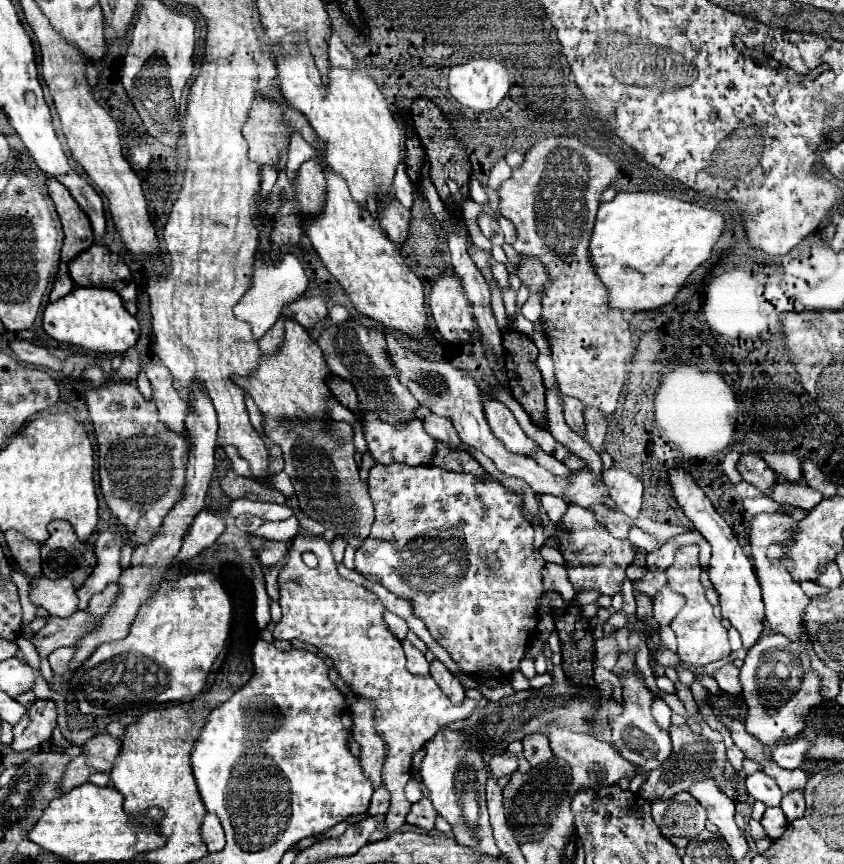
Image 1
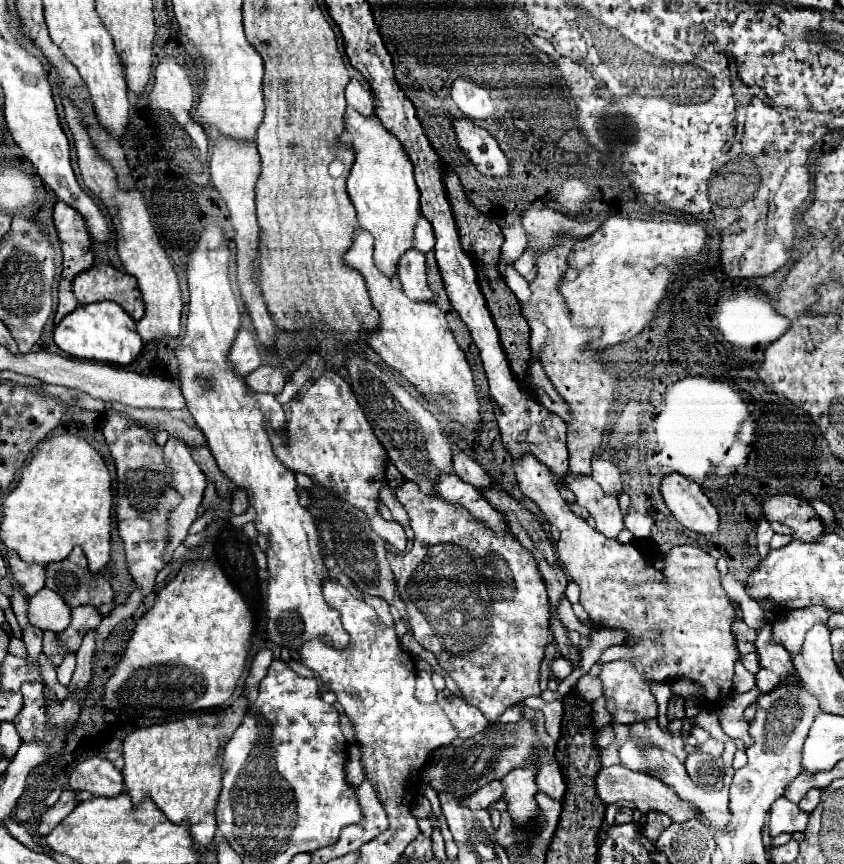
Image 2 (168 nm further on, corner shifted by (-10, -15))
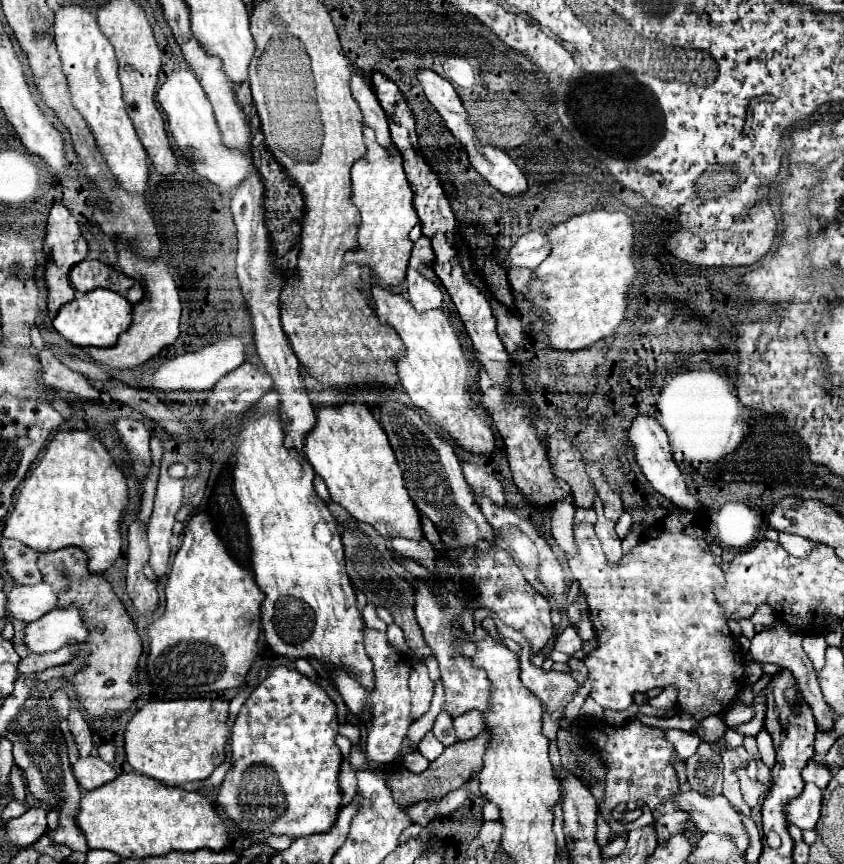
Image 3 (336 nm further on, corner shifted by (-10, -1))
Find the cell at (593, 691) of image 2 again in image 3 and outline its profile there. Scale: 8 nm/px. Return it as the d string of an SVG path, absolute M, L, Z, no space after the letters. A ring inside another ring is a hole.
M489 613L490 618L492 618L500 631L500 633L518 643L521 647L521 651L519 653L520 658L520 669L522 669L522 673L520 673L520 679L522 679L522 683L524 683L524 687L526 689L530 689L544 705L546 705L546 713L544 713L544 717L542 717L542 721L544 721L544 735L552 741L552 739L556 739L556 731L558 731L558 721L562 719L562 711L564 711L564 707L572 701L572 697L576 695L576 691L580 689L580 685L578 685L578 681L572 677L572 673L556 673L556 671L544 671L544 669L540 669L540 667L534 667L532 663L530 663L530 644L527 639L521 634L518 633L515 629L504 625L494 613Z

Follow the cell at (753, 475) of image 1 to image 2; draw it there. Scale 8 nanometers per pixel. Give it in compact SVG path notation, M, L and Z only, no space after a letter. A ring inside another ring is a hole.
M792 495L764 499L764 517L774 533L790 535L802 543L816 543L816 539L826 531L810 503Z

